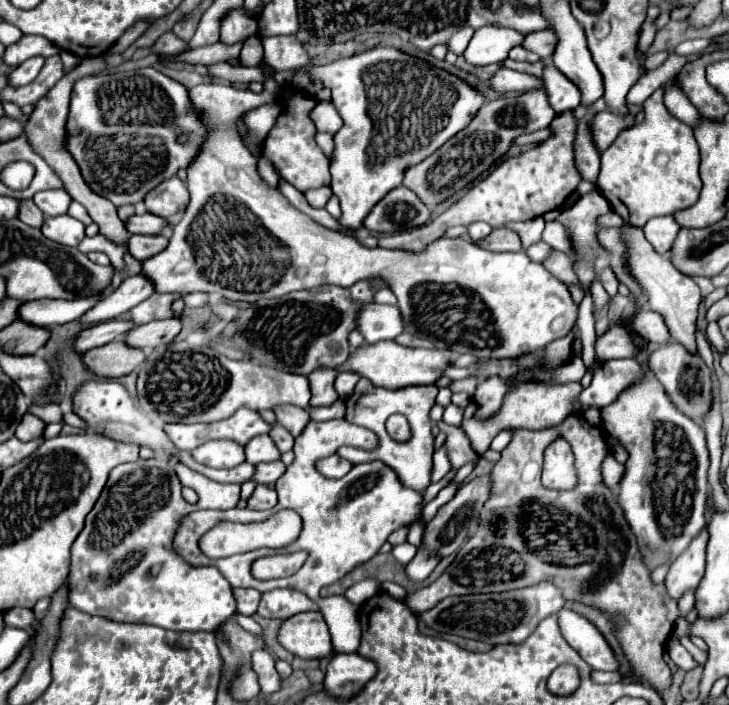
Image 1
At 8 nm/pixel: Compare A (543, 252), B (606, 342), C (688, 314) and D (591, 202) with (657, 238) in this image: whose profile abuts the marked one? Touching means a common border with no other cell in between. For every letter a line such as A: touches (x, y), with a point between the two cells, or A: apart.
A: apart
B: apart
C: touches (651, 243)
D: apart

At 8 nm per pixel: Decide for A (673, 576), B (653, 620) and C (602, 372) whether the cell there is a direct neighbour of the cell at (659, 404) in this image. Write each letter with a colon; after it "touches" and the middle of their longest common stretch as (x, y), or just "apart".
A: touches (688, 543)
B: touches (628, 522)
C: touches (623, 390)

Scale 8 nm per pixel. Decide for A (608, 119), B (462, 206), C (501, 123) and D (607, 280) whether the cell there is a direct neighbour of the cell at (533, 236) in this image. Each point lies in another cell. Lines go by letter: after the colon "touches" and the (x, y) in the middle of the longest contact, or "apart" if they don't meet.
A: apart
B: touches (523, 221)
C: apart
D: apart

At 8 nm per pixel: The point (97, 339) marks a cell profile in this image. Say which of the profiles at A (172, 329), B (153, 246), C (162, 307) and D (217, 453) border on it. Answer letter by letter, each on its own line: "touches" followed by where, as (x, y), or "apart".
A: touches (129, 331)
B: apart
C: touches (132, 320)
D: apart

